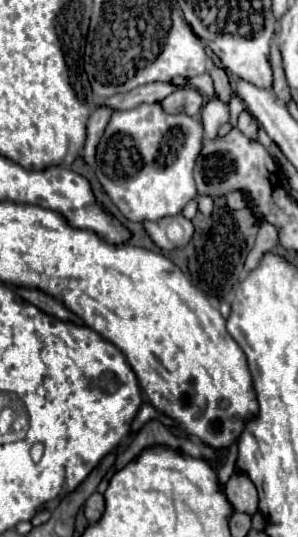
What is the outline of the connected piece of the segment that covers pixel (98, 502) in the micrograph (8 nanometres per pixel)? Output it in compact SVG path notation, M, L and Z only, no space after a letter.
M92 493L90 499L86 501L86 517L90 521L100 521L102 515L104 515L104 509L106 509L106 503L104 503L104 495L102 493Z

